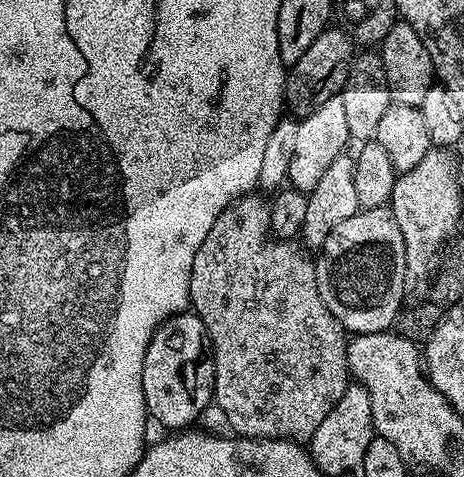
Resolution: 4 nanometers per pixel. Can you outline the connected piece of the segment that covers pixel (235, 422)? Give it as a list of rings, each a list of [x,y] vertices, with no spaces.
[[[249,194],[239,196],[236,201],[226,206],[218,214],[214,226],[206,234],[202,246],[198,246],[198,254],[194,254],[194,266],[190,270],[190,308],[206,326],[208,343],[212,345],[212,361],[214,362],[214,397],[215,407],[220,407],[224,420],[233,428],[231,431],[237,437],[246,440],[295,440],[297,442],[311,441],[314,430],[322,426],[322,418],[334,410],[338,398],[348,389],[350,373],[348,370],[348,341],[346,330],[330,314],[326,302],[322,302],[322,294],[318,294],[316,281],[316,266],[313,257],[295,239],[278,240],[271,233],[272,213],[269,201],[263,195]]]

